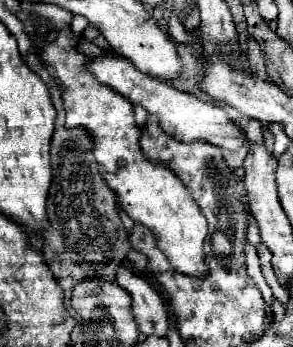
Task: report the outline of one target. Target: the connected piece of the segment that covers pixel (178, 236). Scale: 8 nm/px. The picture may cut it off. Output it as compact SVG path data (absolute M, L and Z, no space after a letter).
M66 26L54 42L40 44L42 62L48 72L60 82L66 90L64 106L66 106L66 126L84 126L96 138L94 156L100 168L100 174L108 182L108 186L116 192L118 202L128 212L134 222L144 224L158 236L160 250L168 256L174 270L188 276L202 276L208 272L204 262L204 238L206 218L196 206L194 198L186 190L186 186L162 164L148 162L140 152L140 128L134 122L134 112L130 102L112 92L108 86L100 84L96 76L84 70L84 62L88 56L76 52L76 38L70 36L70 28Z

